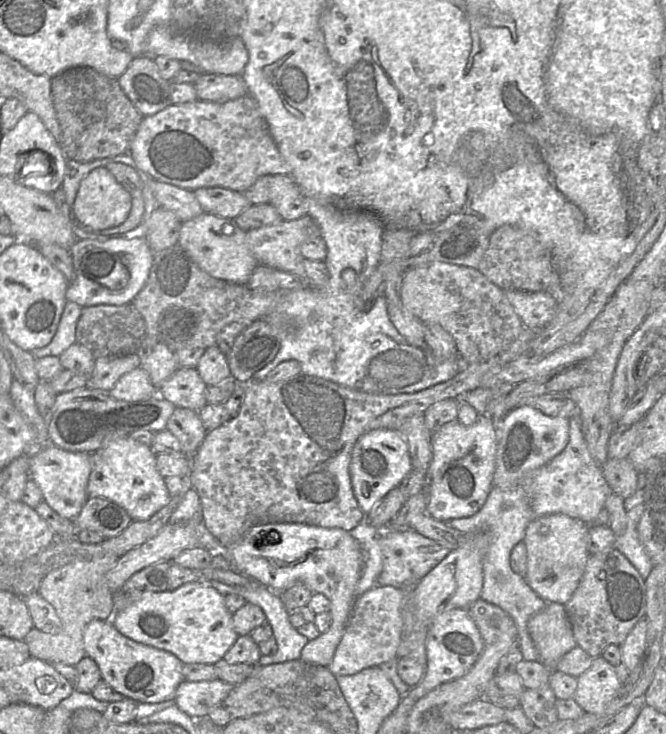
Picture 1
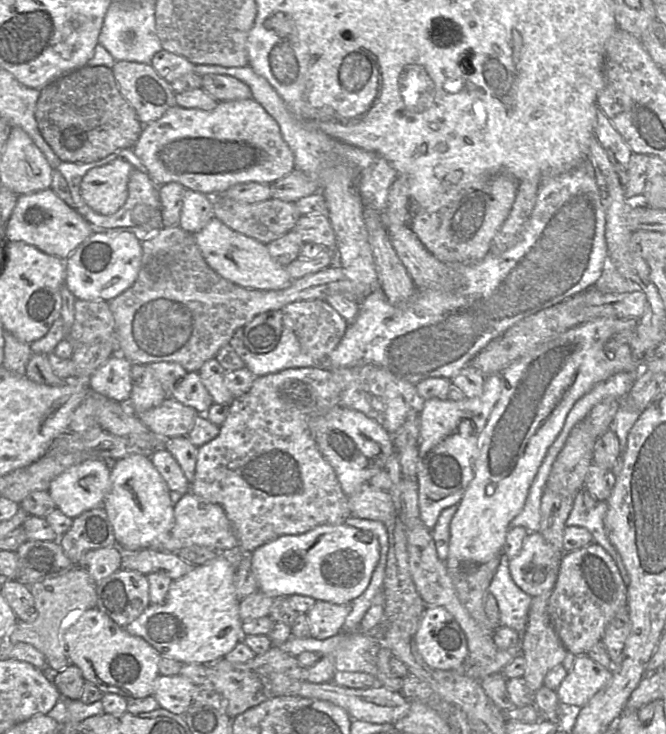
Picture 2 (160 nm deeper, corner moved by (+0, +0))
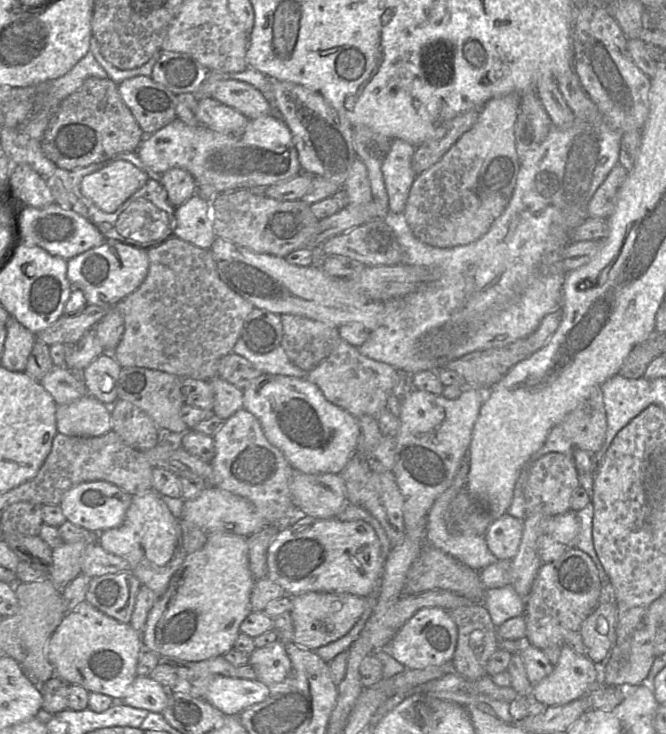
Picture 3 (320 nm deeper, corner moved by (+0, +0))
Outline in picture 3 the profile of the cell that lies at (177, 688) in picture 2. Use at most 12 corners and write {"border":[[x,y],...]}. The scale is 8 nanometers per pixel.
{"border":[[137,675],[121,700],[159,713],[170,693],[151,677]]}

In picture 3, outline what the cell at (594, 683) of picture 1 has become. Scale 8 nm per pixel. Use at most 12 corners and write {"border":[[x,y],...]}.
{"border":[[566,645],[553,671],[533,685],[545,707],[585,696],[600,666]]}

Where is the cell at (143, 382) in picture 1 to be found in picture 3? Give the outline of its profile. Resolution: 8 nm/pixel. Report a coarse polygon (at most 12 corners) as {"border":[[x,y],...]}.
{"border":[[110,353],[81,373],[88,394],[106,405],[118,400],[122,366]]}

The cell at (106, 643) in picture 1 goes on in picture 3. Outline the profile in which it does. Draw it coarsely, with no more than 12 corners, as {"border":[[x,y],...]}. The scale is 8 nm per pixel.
{"border":[[83,601],[47,642],[55,675],[122,699],[141,634]]}

